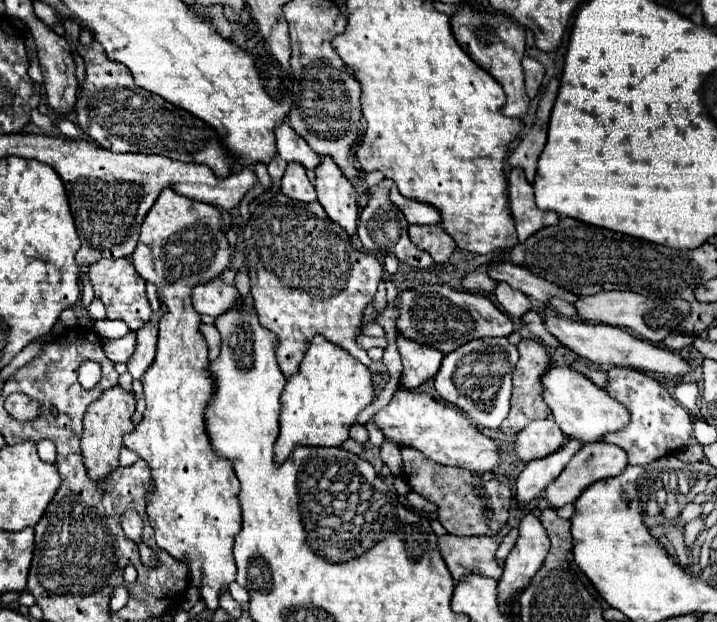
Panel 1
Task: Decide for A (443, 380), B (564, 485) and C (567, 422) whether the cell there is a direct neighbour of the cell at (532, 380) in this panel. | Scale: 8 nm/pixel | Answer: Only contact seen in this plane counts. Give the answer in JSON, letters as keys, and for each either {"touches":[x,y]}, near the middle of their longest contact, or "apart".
{"A":{"touches":[511,387]},"B":"apart","C":{"touches":[542,391]}}

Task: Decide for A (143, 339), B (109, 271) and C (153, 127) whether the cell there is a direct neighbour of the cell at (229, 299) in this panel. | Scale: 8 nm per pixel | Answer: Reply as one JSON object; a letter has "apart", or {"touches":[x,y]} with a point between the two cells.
{"A":"apart","B":"apart","C":"apart"}

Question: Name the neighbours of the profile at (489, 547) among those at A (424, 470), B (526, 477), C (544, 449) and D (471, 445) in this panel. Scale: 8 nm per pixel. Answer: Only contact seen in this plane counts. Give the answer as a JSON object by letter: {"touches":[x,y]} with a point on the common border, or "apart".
{"A":{"touches":[474,536]},"B":"apart","C":"apart","D":"apart"}

